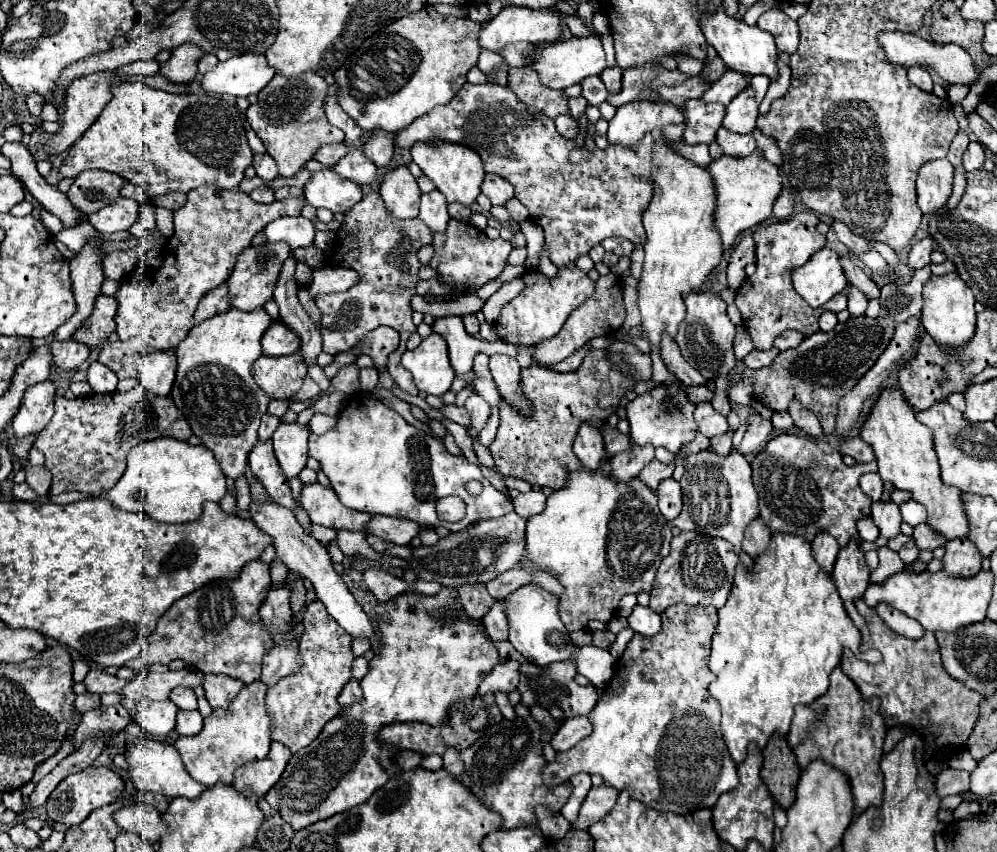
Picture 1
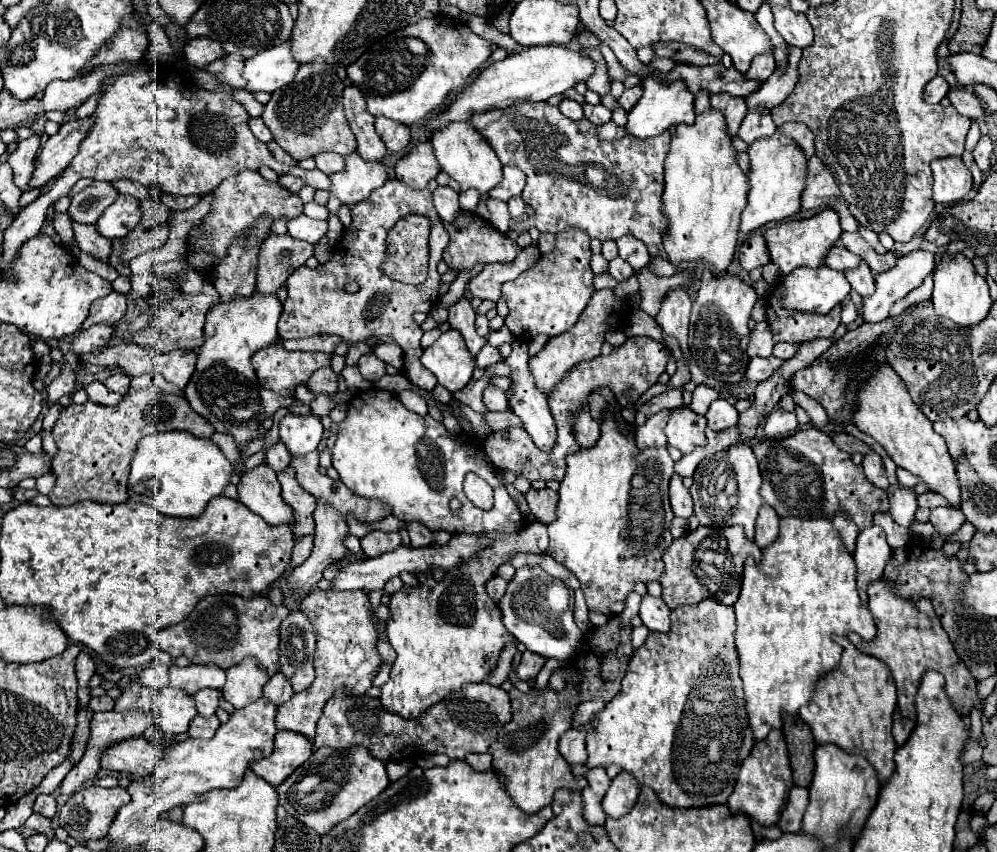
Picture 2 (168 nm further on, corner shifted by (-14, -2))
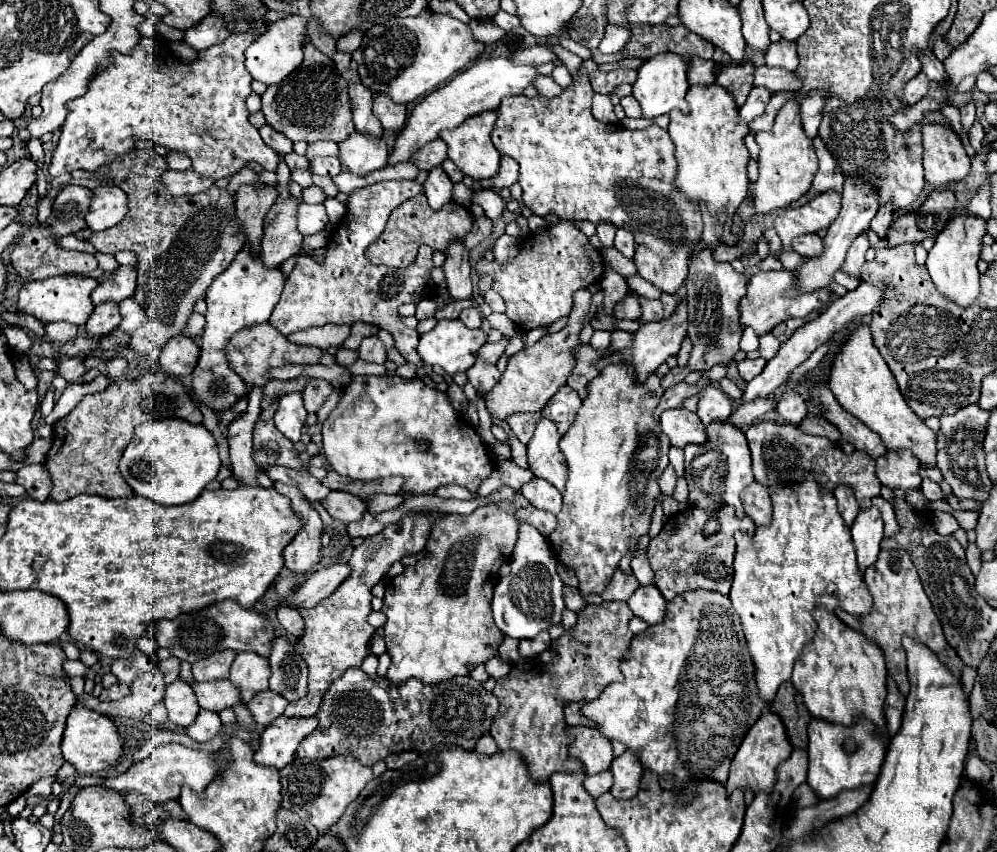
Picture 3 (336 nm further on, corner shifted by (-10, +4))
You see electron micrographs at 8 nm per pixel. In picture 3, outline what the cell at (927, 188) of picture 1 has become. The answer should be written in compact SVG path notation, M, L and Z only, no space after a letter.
M924 125L924 175L930 185L944 189L970 173L970 157L960 137L942 125Z

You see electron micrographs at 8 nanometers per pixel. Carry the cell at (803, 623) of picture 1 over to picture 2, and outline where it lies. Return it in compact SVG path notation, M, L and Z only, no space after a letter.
M780 517L778 539L762 549L762 561L756 563L752 557L744 563L744 577L740 597L734 603L736 611L736 649L740 657L740 677L744 683L746 711L750 713L750 725L754 737L764 739L772 729L782 725L780 713L796 713L814 693L816 679L828 673L840 661L840 651L830 635L858 633L866 641L876 635L876 623L868 607L860 601L856 591L856 563L846 551L840 533L832 527L826 517L798 519Z

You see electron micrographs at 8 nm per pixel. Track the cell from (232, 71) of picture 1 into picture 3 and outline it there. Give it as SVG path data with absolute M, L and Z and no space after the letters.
M292 15L270 23L270 29L260 35L248 49L246 49L246 69L248 73L266 85L280 83L286 75L290 75L302 63L302 47L306 43L306 19L300 15Z

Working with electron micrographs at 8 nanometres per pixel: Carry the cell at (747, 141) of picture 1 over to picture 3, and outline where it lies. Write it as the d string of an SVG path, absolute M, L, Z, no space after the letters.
M754 87L746 99L746 103L740 107L740 117L746 121L746 123L752 123L756 117L760 117L764 113L764 107L770 99L770 91L764 89L764 87Z

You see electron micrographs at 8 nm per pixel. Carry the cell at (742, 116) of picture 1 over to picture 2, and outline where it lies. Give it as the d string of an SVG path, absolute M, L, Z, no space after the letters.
M790 47L788 53L788 61L784 65L784 69L776 67L776 71L762 83L760 91L752 93L750 97L746 97L748 107L762 107L762 109L772 109L778 103L782 103L794 89L796 81L798 81L798 63L802 57L802 49L798 47Z

